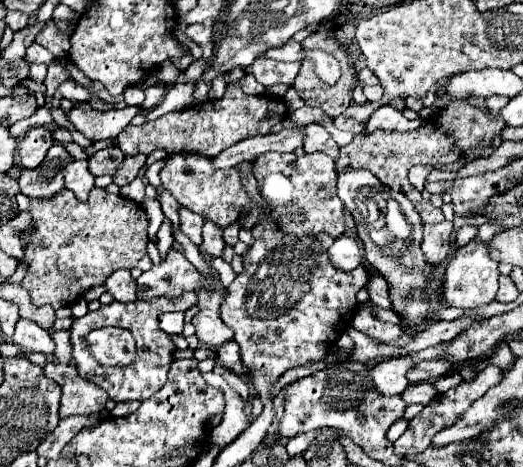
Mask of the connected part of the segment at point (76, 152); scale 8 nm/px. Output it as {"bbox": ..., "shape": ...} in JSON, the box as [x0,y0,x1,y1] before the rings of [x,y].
{"bbox":[53,138,89,160],"shape":[[[54,138],[53,140],[54,140],[54,144],[63,145],[72,158],[78,160],[85,160],[85,158],[89,158],[89,156],[87,156],[87,154],[83,152],[83,148],[81,148],[81,146],[77,146],[75,142],[68,142],[68,143],[60,142]]]}

